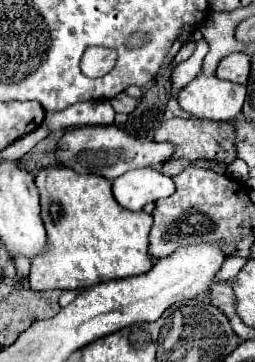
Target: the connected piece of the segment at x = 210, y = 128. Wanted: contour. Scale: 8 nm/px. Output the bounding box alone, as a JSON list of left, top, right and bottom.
[154,117,236,177]

